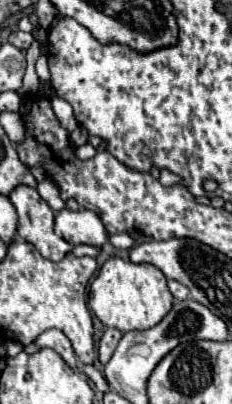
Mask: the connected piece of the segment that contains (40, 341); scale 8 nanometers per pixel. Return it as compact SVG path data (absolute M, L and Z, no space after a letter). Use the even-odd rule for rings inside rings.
M50 329L50 331L42 333L32 345L26 347L26 351L38 351L40 347L52 347L72 369L76 369L76 355L72 351L72 345L70 345L68 337L62 331Z

